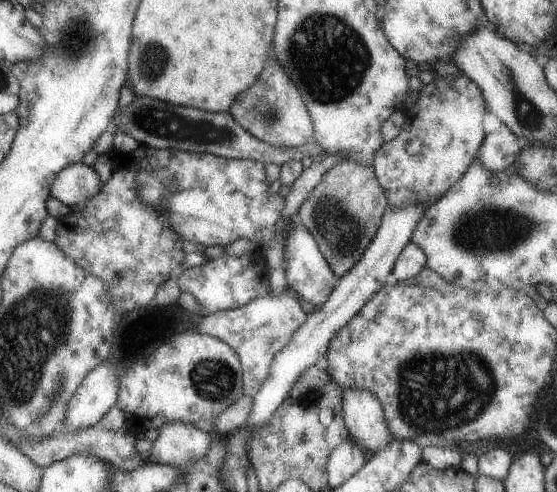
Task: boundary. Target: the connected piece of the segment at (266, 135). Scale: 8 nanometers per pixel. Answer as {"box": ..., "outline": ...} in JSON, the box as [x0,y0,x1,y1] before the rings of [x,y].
{"box":[229,59,312,148],"outline":[[[269,59],[259,79],[239,95],[229,113],[245,131],[265,143],[291,148],[312,141],[311,116],[300,91],[277,59]]]}

